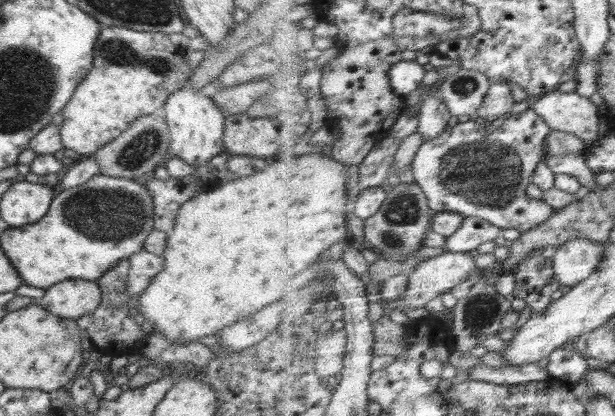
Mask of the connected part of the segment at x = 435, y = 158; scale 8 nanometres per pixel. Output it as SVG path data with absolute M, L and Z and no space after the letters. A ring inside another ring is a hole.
M530 108L521 114L515 114L513 116L509 115L501 124L493 128L489 127L487 120L484 118L473 118L466 123L457 124L455 127L447 128L439 138L431 142L426 142L425 145L423 145L419 150L419 154L416 156L413 166L414 177L416 179L415 182L425 190L430 201L431 209L438 214L443 212L459 212L466 215L466 217L480 217L481 219L486 219L486 221L490 221L493 225L498 225L503 229L516 229L521 233L533 230L542 223L547 222L548 219L551 219L552 215L555 213L554 207L547 200L533 198L527 193L527 187L529 187L529 183L532 182L532 175L536 174L541 163L548 158L548 139L553 133L555 133L555 130L549 126L549 123L547 123L544 117L541 117L535 109Z

